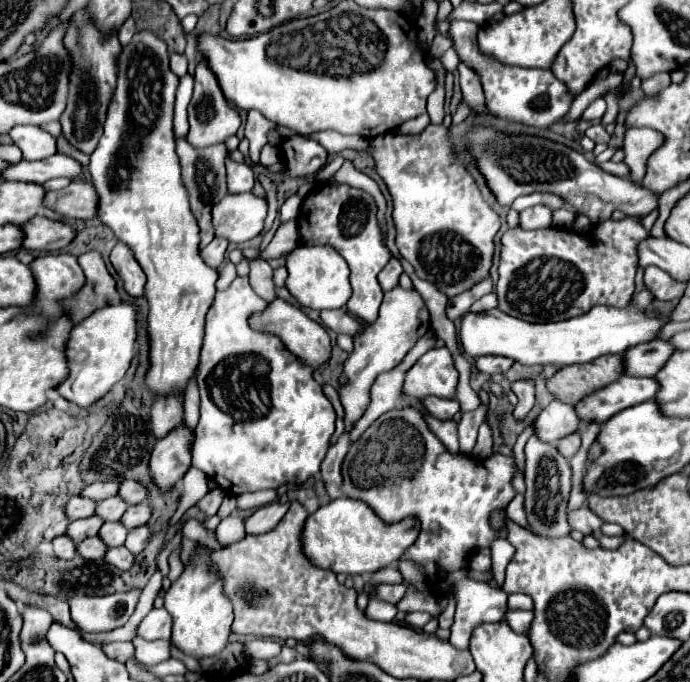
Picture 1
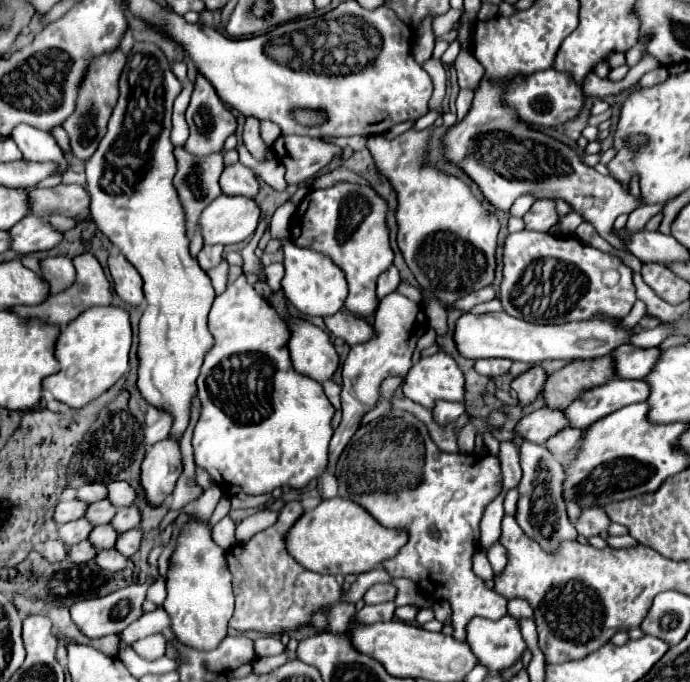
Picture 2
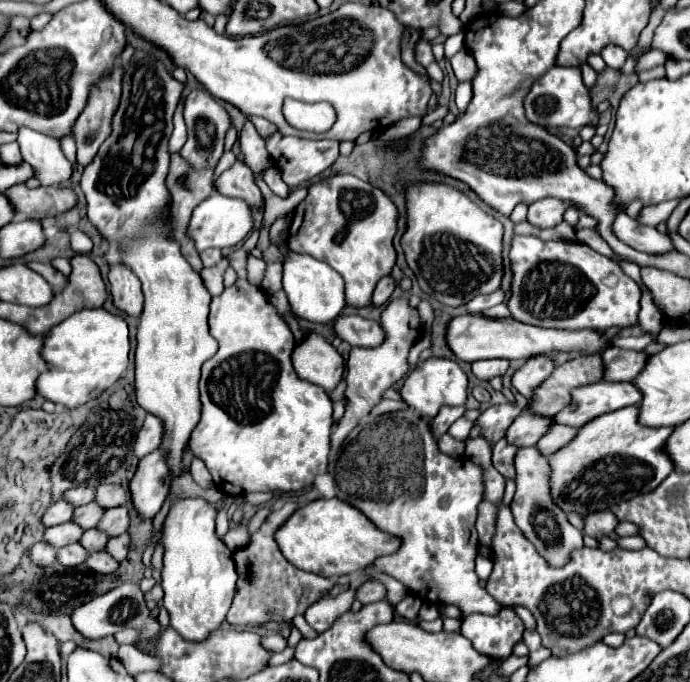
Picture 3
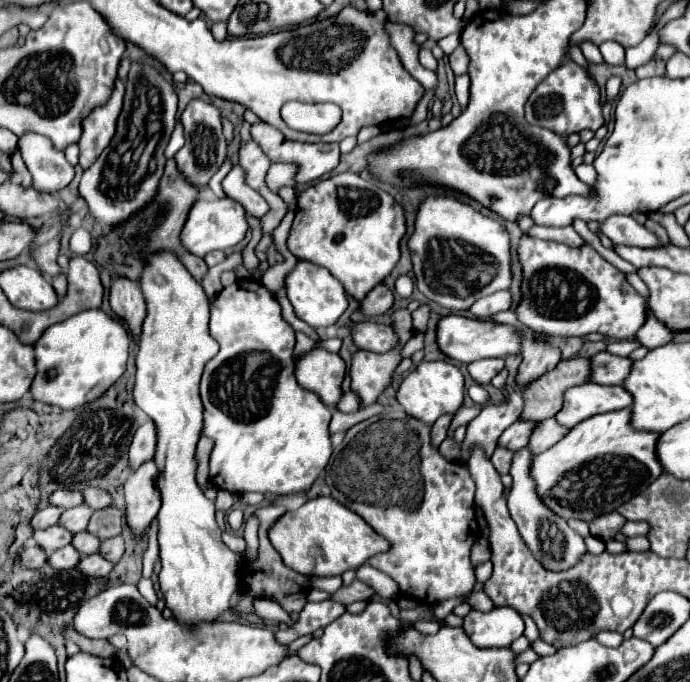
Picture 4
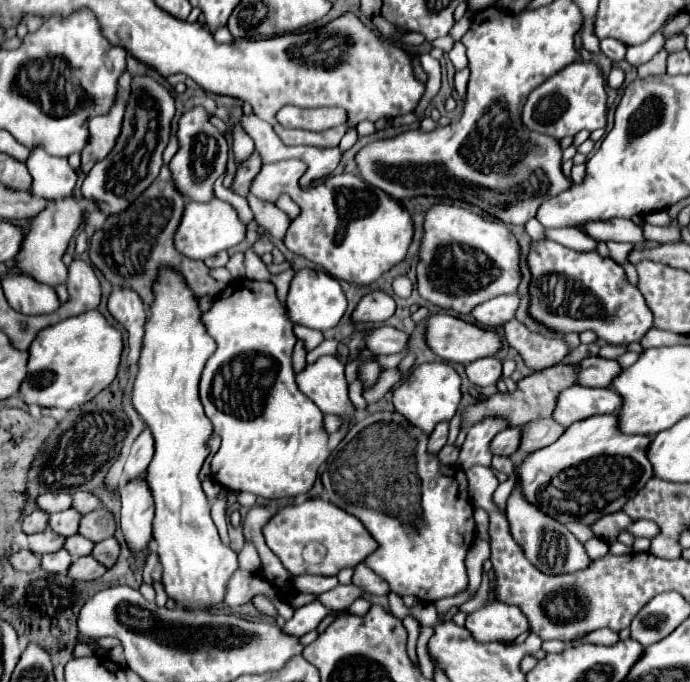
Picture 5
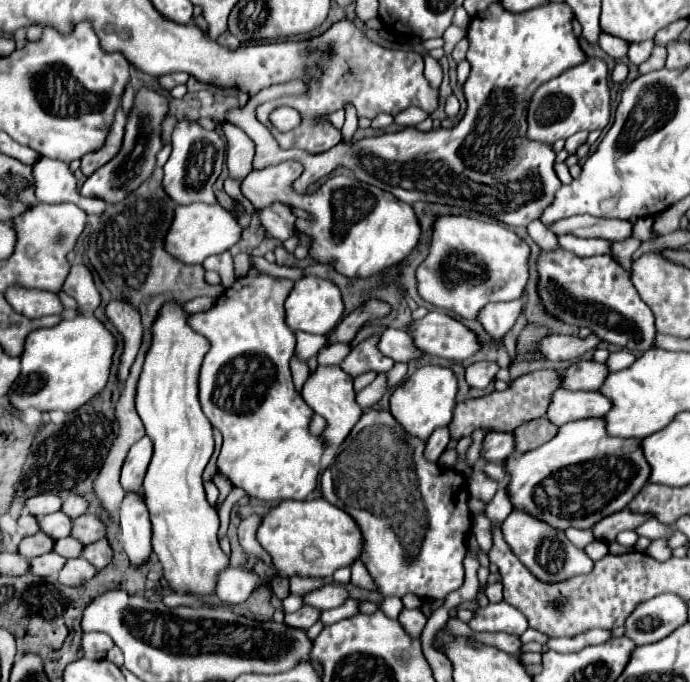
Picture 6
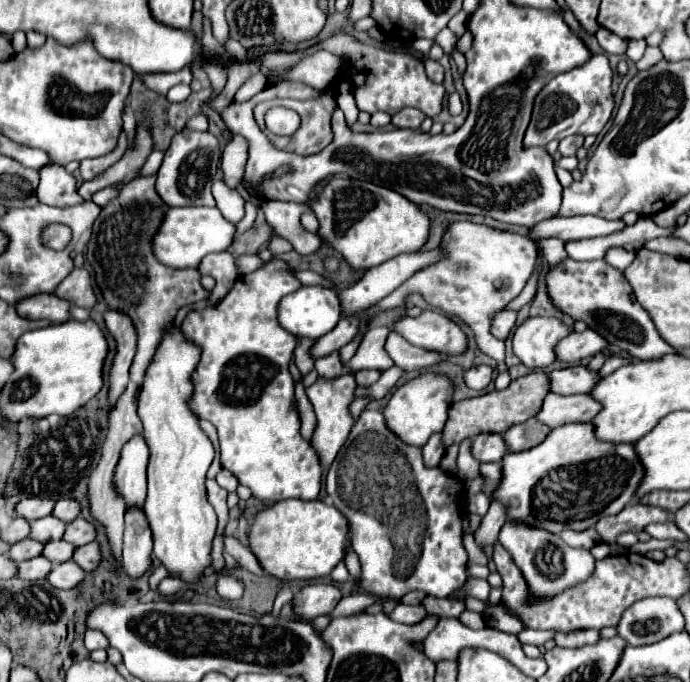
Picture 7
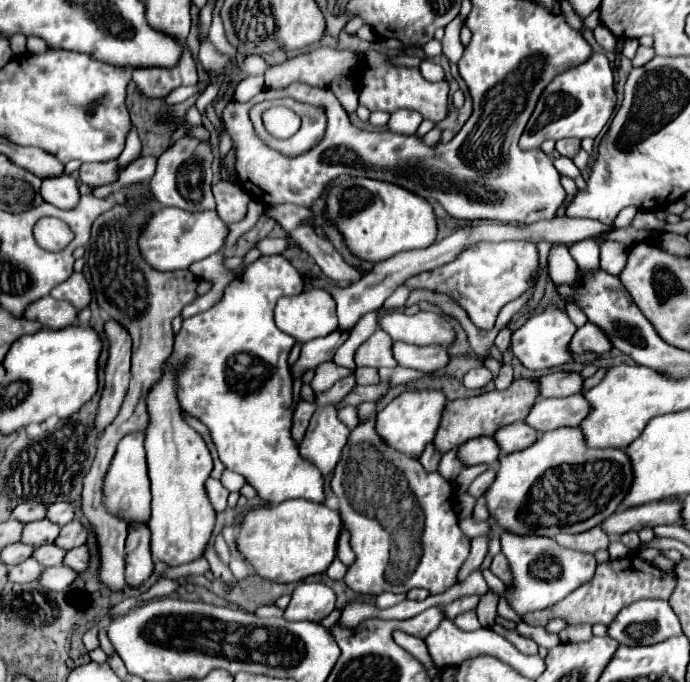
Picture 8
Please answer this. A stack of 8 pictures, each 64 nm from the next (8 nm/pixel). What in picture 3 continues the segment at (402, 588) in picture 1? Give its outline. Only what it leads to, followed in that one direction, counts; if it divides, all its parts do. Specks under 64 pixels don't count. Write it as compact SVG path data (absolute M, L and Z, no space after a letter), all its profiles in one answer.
M366 582L364 586L360 586L356 600L360 600L362 604L372 604L372 602L380 602L386 598L386 588L380 582Z

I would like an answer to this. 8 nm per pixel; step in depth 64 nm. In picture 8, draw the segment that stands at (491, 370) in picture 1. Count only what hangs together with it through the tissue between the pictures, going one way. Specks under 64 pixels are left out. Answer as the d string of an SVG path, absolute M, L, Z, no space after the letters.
M480 366L480 368L474 368L474 370L466 372L464 378L462 378L462 384L470 390L478 390L478 388L484 388L490 380L492 380L490 370L486 366Z

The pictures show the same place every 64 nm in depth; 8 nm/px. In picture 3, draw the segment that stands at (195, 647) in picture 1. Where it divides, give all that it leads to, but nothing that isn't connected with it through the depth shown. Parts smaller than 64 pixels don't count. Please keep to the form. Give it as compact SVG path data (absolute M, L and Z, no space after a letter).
M204 498L178 500L170 508L162 544L164 544L164 568L162 568L162 606L170 614L170 626L184 638L192 642L206 640L214 630L222 626L226 614L232 606L236 592L236 568L232 552L216 538L214 532L216 510Z

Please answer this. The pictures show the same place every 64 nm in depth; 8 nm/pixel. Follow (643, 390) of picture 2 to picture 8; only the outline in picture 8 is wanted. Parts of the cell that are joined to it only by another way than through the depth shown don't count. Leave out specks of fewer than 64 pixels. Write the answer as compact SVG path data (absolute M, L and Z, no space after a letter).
M584 394L566 398L540 398L524 422L540 432L548 432L560 426L578 426L590 412L592 406Z

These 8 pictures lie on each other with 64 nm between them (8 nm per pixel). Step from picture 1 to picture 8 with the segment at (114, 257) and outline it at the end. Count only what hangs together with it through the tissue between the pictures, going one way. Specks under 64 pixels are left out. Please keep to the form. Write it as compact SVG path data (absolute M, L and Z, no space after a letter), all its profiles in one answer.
M106 320L106 336L110 340L110 358L106 362L106 386L102 392L96 428L104 430L122 406L122 400L128 390L130 378L130 354L132 354L132 338L128 330L116 320Z

